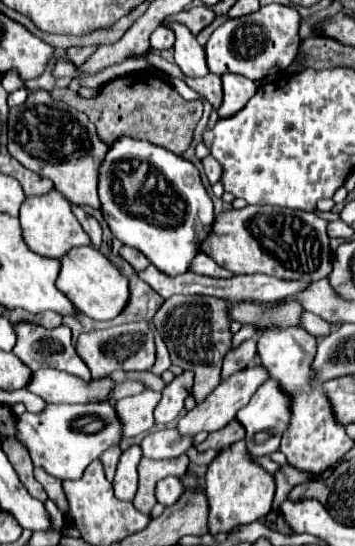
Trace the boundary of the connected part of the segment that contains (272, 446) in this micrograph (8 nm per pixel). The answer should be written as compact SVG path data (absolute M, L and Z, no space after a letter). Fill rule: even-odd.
M268 379L266 383L262 383L258 387L258 391L250 399L250 403L238 411L236 421L246 429L246 437L244 437L246 451L254 457L256 455L270 455L270 453L278 451L280 437L286 431L286 425L290 421L290 399L286 397L286 393L280 391L280 387L274 379Z

